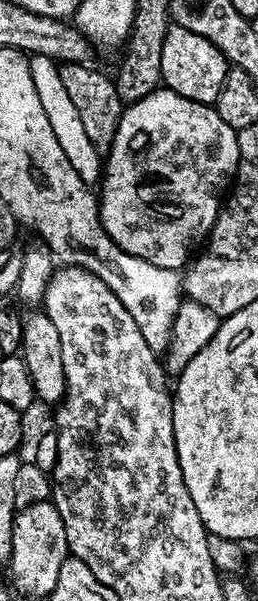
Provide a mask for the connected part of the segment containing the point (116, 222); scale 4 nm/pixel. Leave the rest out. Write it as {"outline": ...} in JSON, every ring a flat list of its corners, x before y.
{"outline":[[163,86,155,88,153,92,146,94,146,98,129,104,123,109,120,125,117,126,117,132,114,134,112,147,106,153,106,159,102,164,102,183,98,188,102,226,106,230,106,234,110,234,112,241,122,251,129,252,131,256,142,258,159,268,183,269,193,259,194,251,192,252,192,248,197,247,196,249,199,249,212,233,212,227,222,207,222,197,225,195,230,181,235,177,238,165,240,165,238,132,222,120,213,105,194,102,190,98,182,98,182,94]]}

